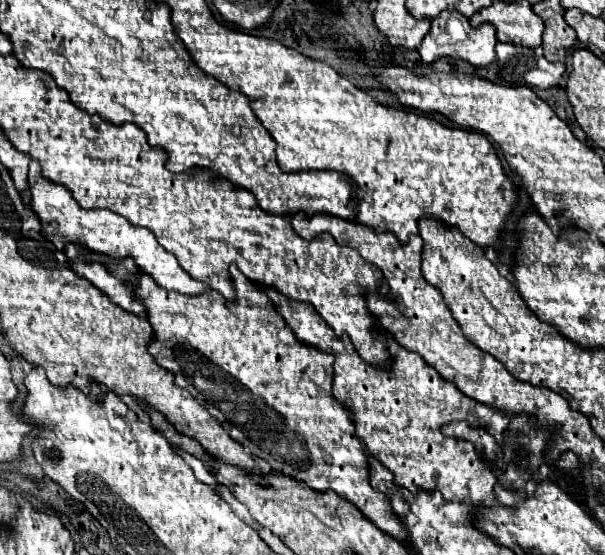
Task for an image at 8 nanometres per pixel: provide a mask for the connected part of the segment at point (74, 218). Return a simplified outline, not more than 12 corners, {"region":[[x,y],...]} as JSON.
{"region":[[29,164],[41,234],[113,260],[133,258],[159,286],[199,296],[153,232],[111,210],[79,208]]}

